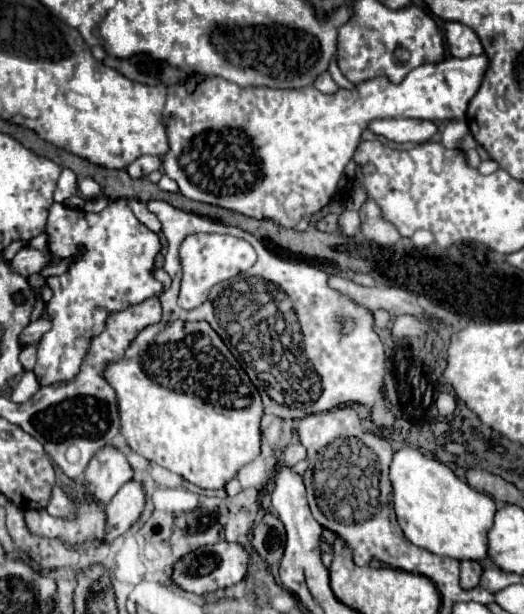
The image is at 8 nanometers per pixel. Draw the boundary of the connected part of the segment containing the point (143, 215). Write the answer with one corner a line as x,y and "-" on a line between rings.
130,201
130,207
132,207
134,215
142,224
146,225
155,233
161,232
160,221
147,209
146,203
136,203
136,201

